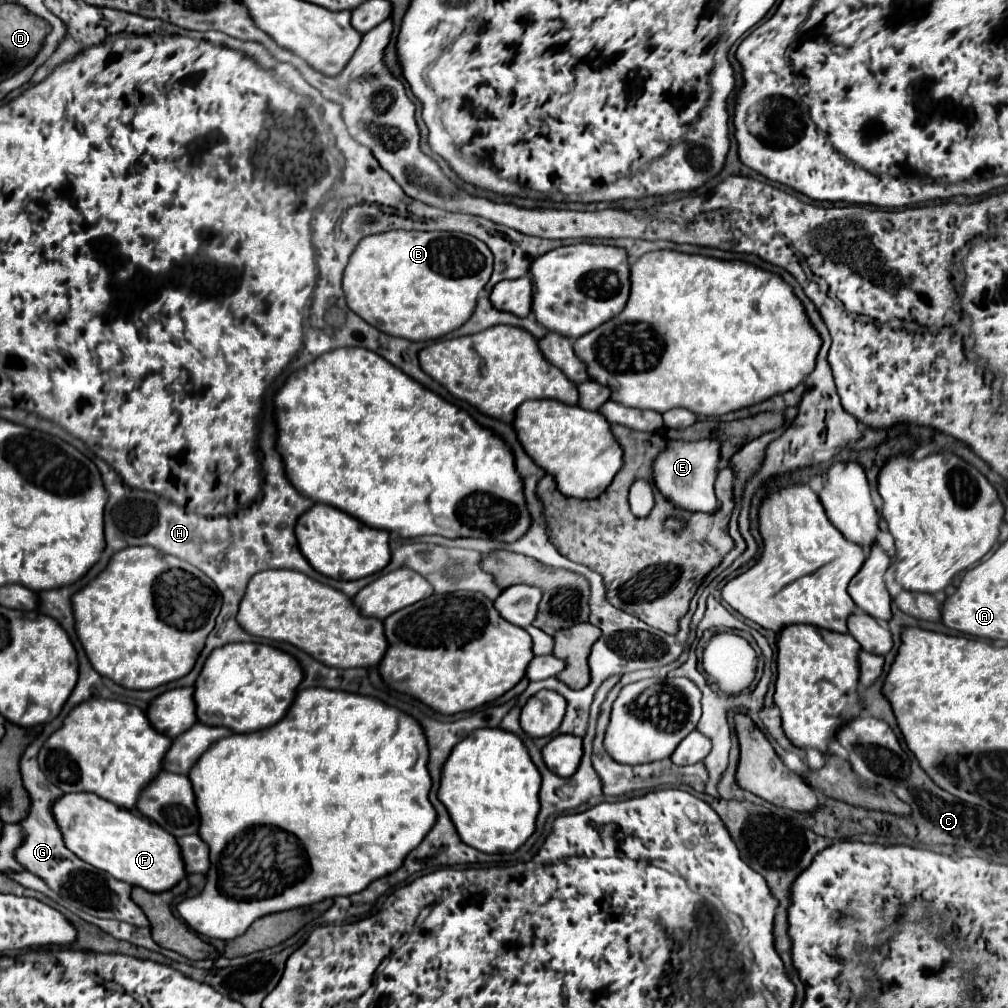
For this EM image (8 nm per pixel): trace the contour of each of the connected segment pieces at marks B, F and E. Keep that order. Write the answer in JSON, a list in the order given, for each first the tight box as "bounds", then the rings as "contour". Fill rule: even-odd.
[{"bounds":[344,231,492,341],"contour":[[[388,231],[364,237],[344,271],[348,307],[378,331],[408,341],[434,341],[462,327],[474,313],[478,293],[492,275],[492,251],[476,237],[444,231]]]},{"bounds":[54,793,186,893],"contour":[[[70,793],[54,803],[54,819],[58,821],[64,841],[74,855],[96,869],[110,873],[118,881],[142,887],[150,893],[164,893],[186,877],[176,837],[136,809],[118,809],[92,793]]]},{"bounds":[654,439,726,513],"contour":[[[704,439],[696,443],[684,441],[668,441],[666,453],[660,453],[654,461],[654,483],[676,505],[688,505],[692,511],[714,513],[718,509],[718,501],[714,495],[714,477],[720,467],[726,467],[726,461],[720,459],[718,443]]]}]

